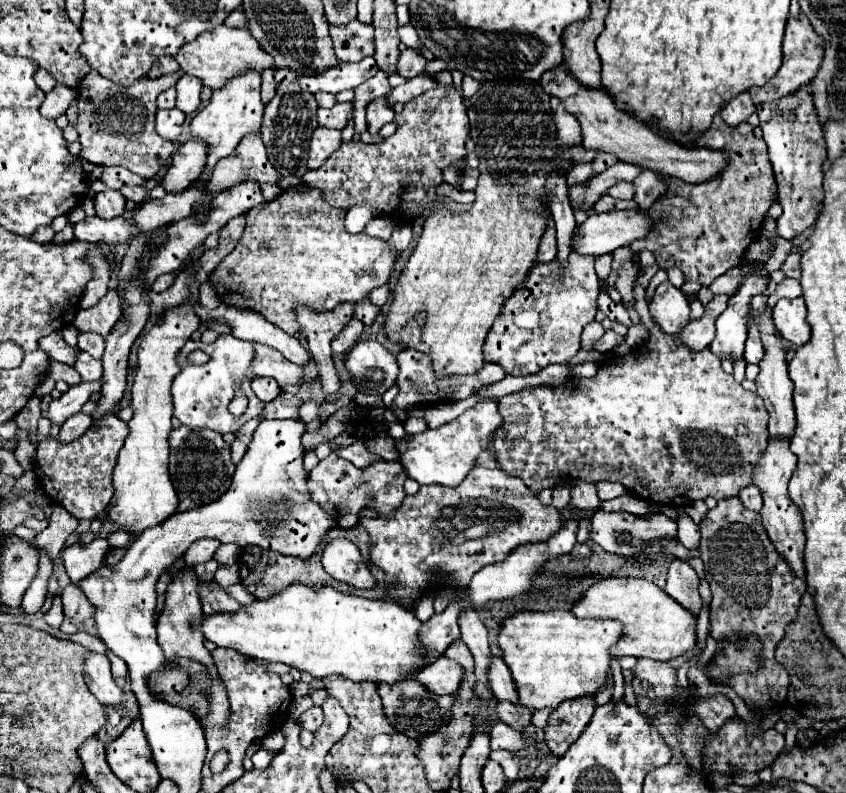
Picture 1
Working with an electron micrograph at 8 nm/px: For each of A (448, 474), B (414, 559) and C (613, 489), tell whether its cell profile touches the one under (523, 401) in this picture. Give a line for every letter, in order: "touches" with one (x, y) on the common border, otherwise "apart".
A: touches (499, 427)
B: touches (519, 478)
C: touches (615, 482)

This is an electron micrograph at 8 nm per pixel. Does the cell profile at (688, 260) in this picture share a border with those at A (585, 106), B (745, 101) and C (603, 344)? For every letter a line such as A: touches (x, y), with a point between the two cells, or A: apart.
A: touches (710, 178)
B: touches (728, 124)
C: apart

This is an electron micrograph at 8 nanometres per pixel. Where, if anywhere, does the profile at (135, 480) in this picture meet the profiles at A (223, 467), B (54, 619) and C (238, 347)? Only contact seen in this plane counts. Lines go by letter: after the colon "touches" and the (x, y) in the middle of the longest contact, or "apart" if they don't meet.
A: touches (168, 467)
B: apart
C: touches (172, 382)

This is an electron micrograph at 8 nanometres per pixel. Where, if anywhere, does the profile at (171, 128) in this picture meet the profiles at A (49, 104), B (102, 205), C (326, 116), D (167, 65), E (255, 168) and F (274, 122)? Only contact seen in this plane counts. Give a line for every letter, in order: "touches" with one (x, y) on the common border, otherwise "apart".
A: apart
B: apart
C: apart
D: apart
E: apart
F: apart

